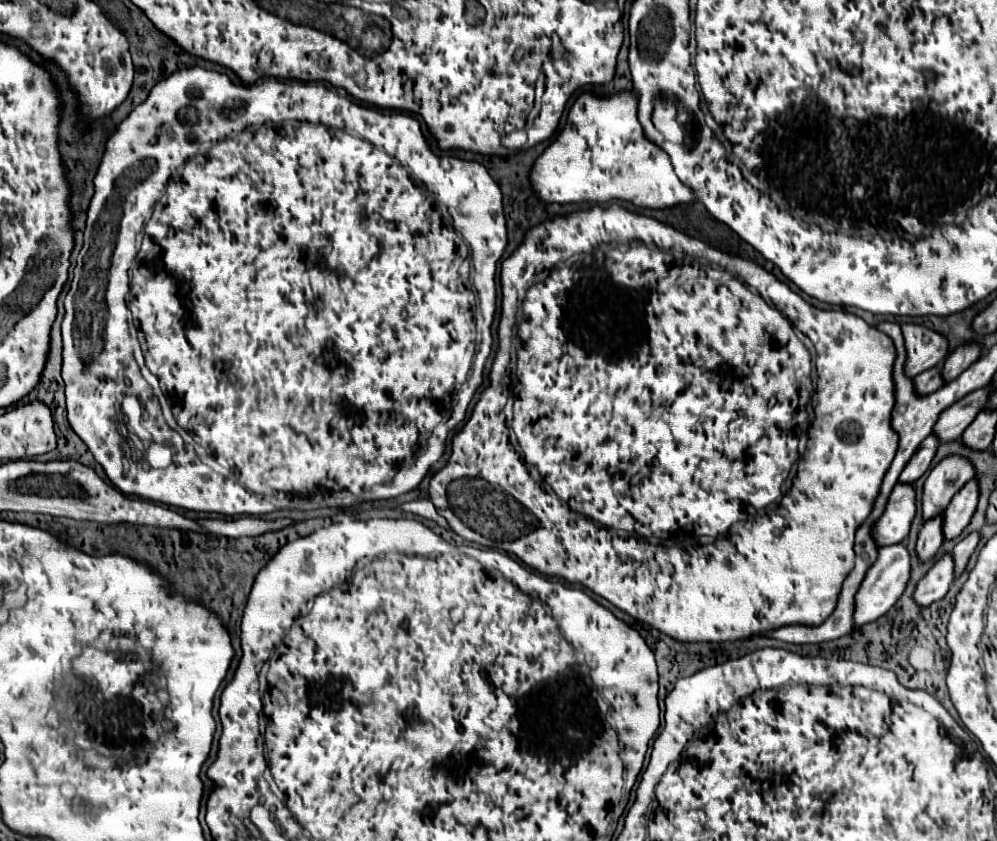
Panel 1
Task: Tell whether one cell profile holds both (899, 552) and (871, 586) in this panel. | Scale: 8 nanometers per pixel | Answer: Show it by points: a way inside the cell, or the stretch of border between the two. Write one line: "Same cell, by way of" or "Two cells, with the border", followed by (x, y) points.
Same cell, by way of (883, 563), (869, 583)

